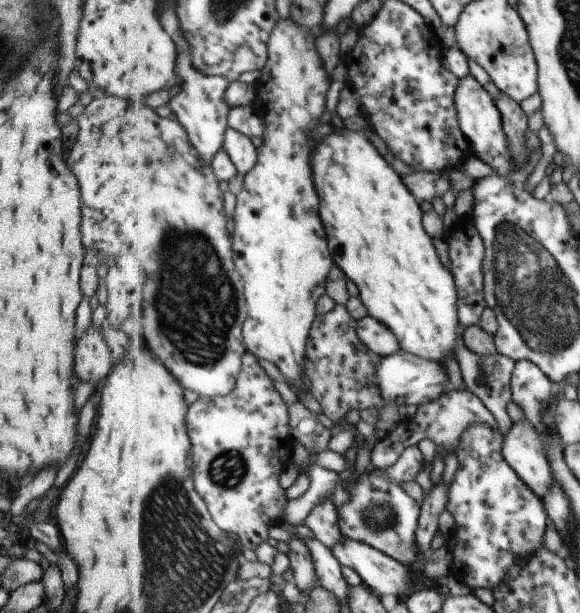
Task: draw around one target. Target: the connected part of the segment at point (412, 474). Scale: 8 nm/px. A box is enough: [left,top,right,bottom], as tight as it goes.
[338,446,425,565]

